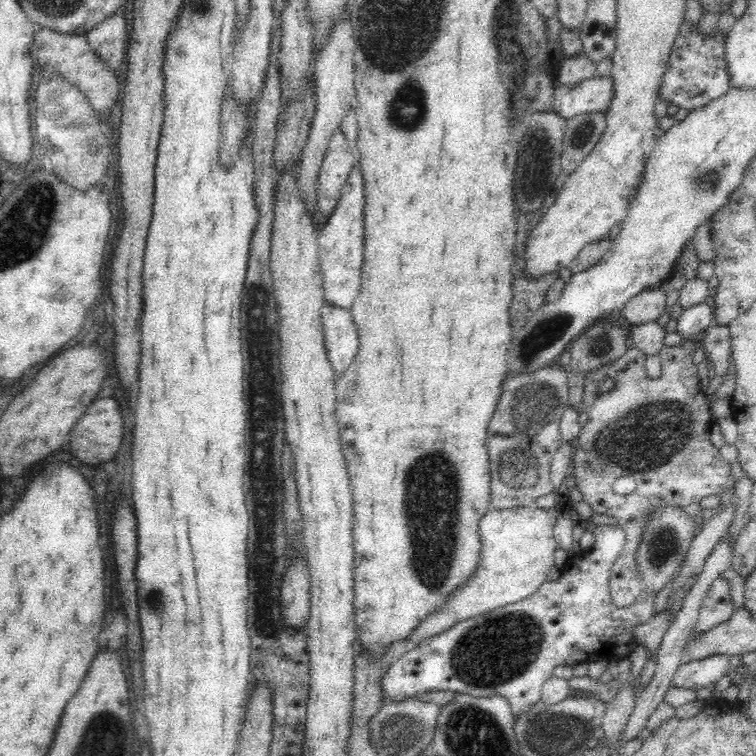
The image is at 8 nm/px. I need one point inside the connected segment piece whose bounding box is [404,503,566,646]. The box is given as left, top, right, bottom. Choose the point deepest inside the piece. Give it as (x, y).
(518, 544)

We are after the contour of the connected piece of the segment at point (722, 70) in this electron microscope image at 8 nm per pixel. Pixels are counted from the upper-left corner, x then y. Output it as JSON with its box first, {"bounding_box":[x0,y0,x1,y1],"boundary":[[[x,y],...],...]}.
{"bounding_box":[657,21,730,112],"boundary":[[[684,21],[679,28],[669,54],[657,100],[666,100],[689,112],[722,96],[730,87],[730,73],[726,65],[725,44],[727,34],[716,28],[711,35],[702,34],[698,27]]]}

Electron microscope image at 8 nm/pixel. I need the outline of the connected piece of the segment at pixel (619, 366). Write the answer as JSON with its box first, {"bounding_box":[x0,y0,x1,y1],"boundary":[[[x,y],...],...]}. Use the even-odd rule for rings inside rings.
{"bounding_box":[572,342,735,608],"boundary":[[[688,342],[684,345],[674,345],[668,346],[664,345],[661,349],[661,363],[662,363],[662,376],[656,378],[656,380],[650,378],[645,372],[645,361],[648,356],[644,355],[638,348],[633,346],[630,350],[627,350],[626,354],[614,362],[606,363],[604,366],[600,366],[598,370],[592,370],[586,378],[584,386],[584,396],[583,403],[586,406],[586,413],[588,415],[588,421],[585,426],[581,428],[581,432],[578,435],[578,450],[572,454],[572,466],[574,469],[574,478],[576,479],[576,486],[578,487],[580,493],[583,496],[583,500],[588,503],[594,513],[600,514],[601,516],[611,516],[616,520],[617,524],[620,525],[625,530],[625,545],[623,550],[620,553],[620,556],[616,558],[614,564],[609,573],[609,589],[610,595],[612,595],[612,602],[624,608],[634,604],[634,601],[640,596],[640,593],[643,591],[643,587],[640,584],[639,574],[637,574],[635,569],[635,552],[637,551],[643,528],[647,525],[647,522],[651,519],[651,516],[655,513],[655,510],[660,507],[665,507],[666,505],[680,505],[688,506],[689,504],[699,502],[702,498],[706,498],[711,495],[722,495],[727,489],[731,487],[734,488],[735,478],[730,473],[730,464],[726,462],[725,459],[720,455],[718,447],[712,445],[710,441],[710,428],[712,427],[714,417],[711,414],[711,408],[709,408],[708,399],[706,392],[700,390],[700,378],[698,378],[697,364],[694,364],[694,342]],[[606,378],[614,380],[617,384],[616,387],[604,395],[598,393],[598,384],[604,382]],[[620,476],[632,476],[636,481],[636,489],[632,494],[620,496],[614,493],[614,480],[620,478]]]}

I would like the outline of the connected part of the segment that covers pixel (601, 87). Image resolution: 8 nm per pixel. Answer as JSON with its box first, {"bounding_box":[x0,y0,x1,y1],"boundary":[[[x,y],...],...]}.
{"bounding_box":[553,75,614,120],"boundary":[[[598,75],[554,89],[553,110],[566,120],[577,114],[602,112],[614,98],[612,75]]]}

